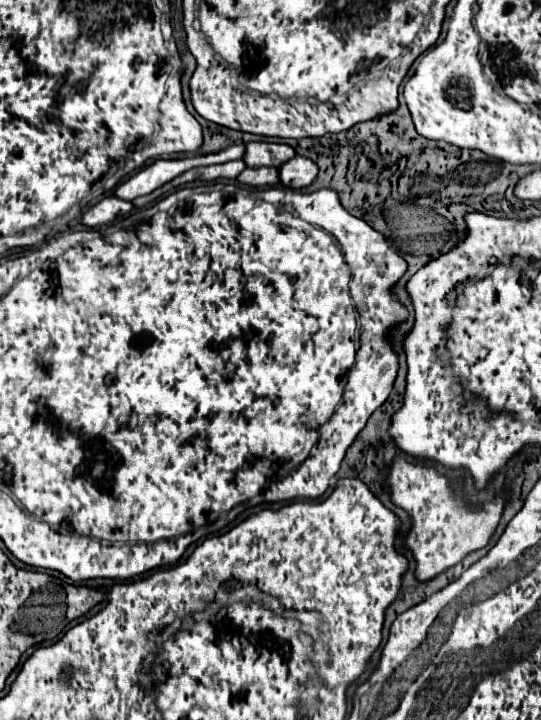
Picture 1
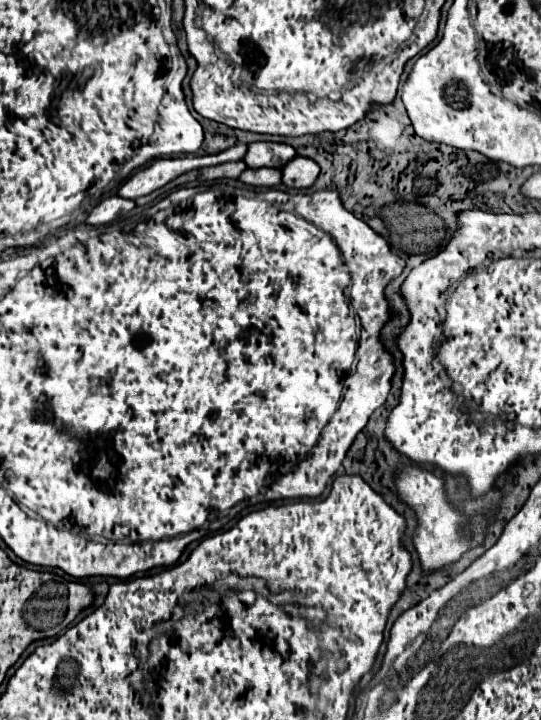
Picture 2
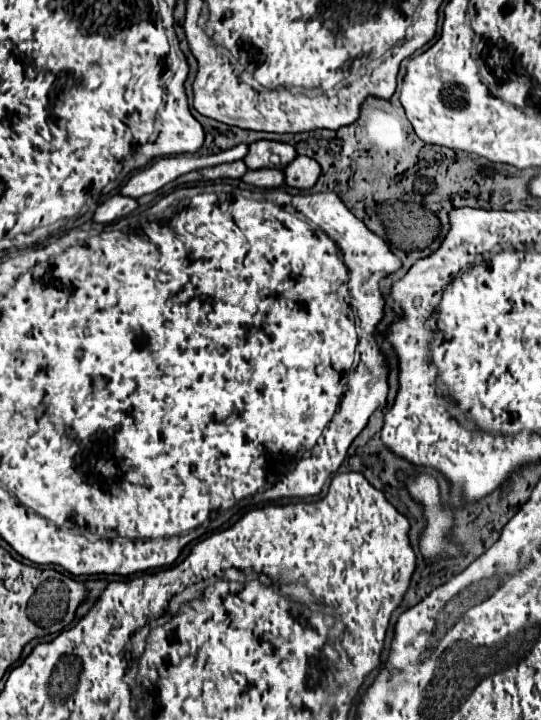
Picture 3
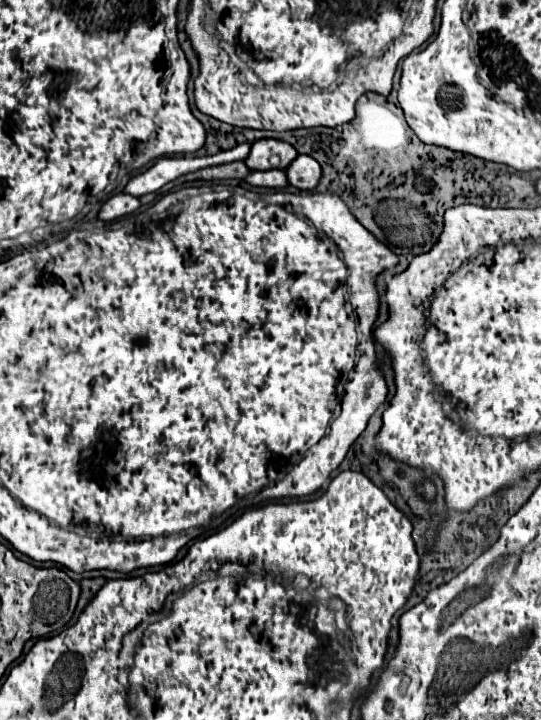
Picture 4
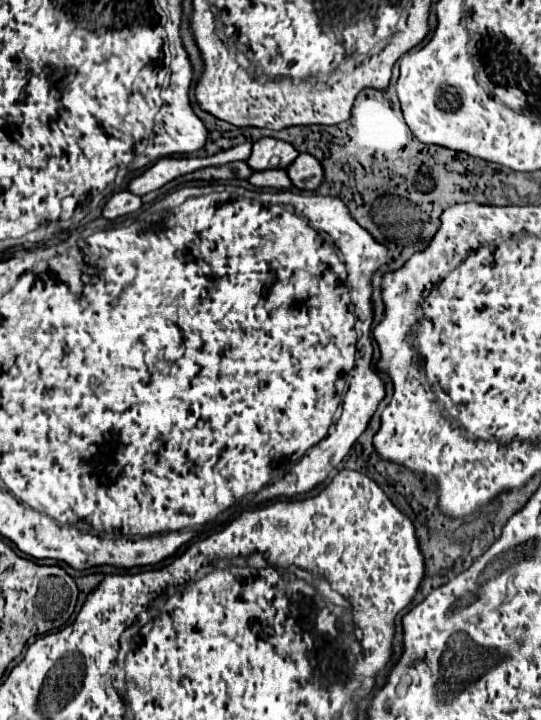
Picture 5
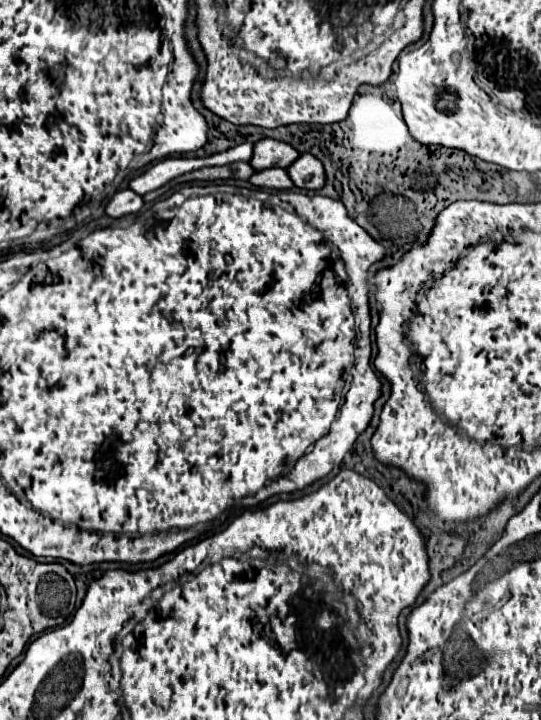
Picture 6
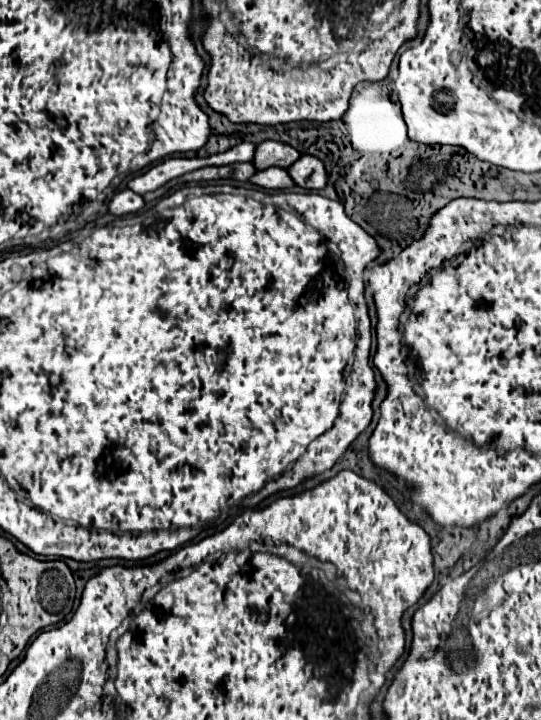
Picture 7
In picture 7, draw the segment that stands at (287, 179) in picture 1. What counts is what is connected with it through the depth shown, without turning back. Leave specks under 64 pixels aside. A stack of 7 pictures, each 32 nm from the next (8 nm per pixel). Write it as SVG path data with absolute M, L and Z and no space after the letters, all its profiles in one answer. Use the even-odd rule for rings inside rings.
M302 154L288 168L288 174L296 186L306 188L306 190L320 190L326 186L326 180L328 180L324 164L316 156L310 156L310 154Z

